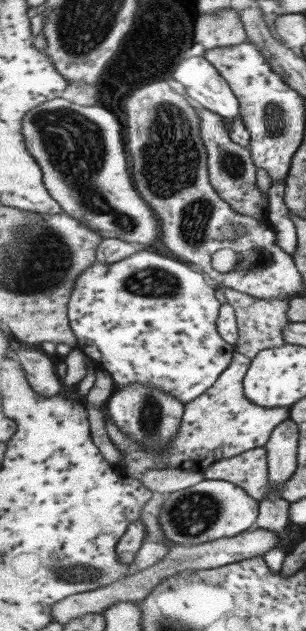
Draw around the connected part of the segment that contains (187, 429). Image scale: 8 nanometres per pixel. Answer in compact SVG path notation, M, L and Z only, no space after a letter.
M238 352L234 353L234 358L231 360L230 366L222 373L222 377L219 378L205 394L186 405L179 433L170 443L170 448L162 454L152 454L148 452L139 442L136 442L136 439L133 439L130 435L126 435L108 413L106 417L106 428L112 439L112 443L122 455L125 473L132 478L141 480L144 473L150 469L162 470L165 468L181 468L201 472L209 469L214 463L222 459L233 458L245 454L246 451L266 446L267 442L270 441L271 436L274 434L274 429L282 425L283 421L290 418L290 408L261 407L259 404L253 403L250 399L247 399L244 379L246 378L251 364L252 359L247 357L247 355Z

